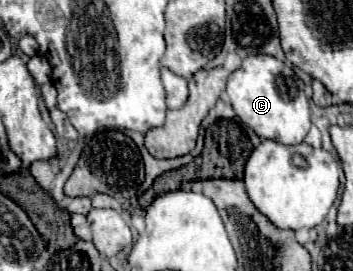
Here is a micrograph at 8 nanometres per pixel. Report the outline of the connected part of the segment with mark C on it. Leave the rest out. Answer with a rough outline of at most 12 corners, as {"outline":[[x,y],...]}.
{"outline":[[245,57],[227,79],[237,117],[263,139],[297,145],[311,127],[293,69]]}

